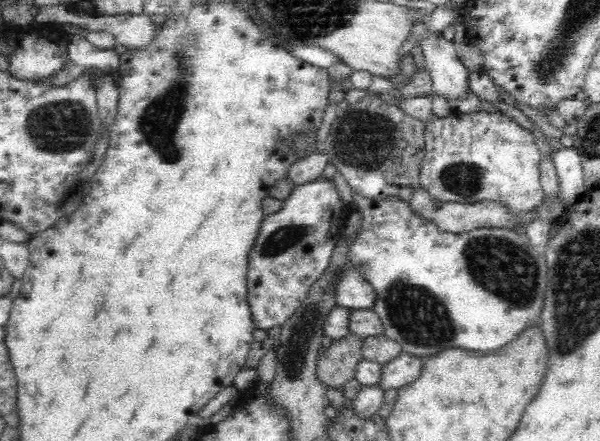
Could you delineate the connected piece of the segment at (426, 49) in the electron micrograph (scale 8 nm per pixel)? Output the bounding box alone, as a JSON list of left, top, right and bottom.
[417,31,472,100]

